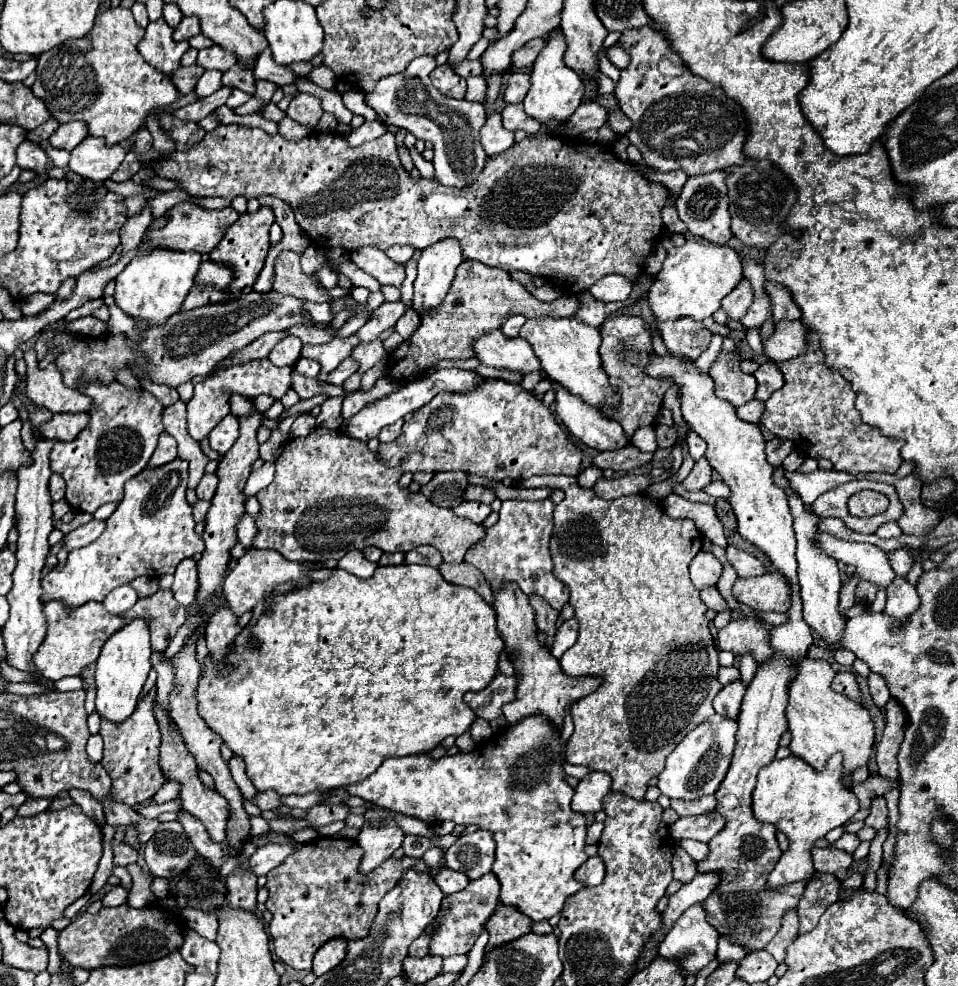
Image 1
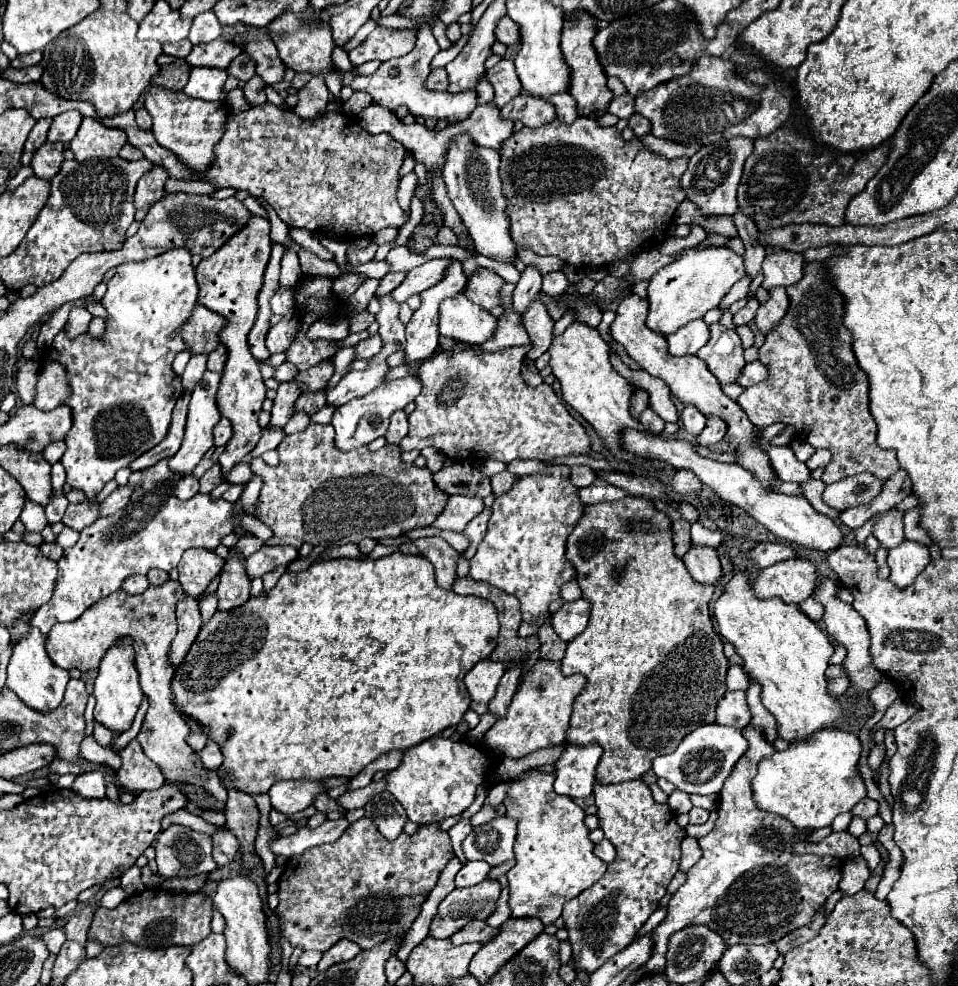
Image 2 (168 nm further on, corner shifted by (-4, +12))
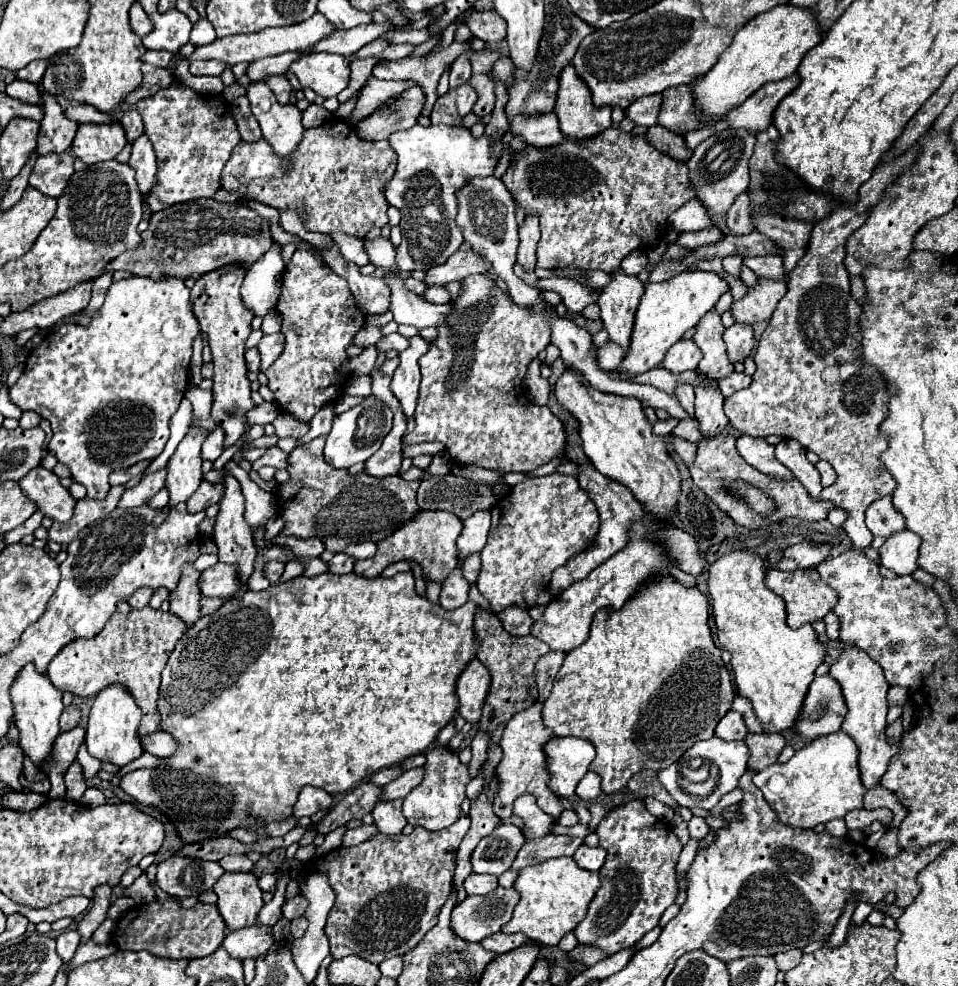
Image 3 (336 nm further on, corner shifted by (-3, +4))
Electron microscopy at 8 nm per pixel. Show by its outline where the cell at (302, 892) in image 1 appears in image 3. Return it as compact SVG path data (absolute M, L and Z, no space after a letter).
M459 814L459 820L439 832L429 832L423 826L415 826L409 836L383 836L375 834L371 840L351 846L337 848L315 860L315 872L325 872L329 876L331 888L335 890L335 906L328 914L325 933L331 942L331 956L345 958L357 954L369 962L381 964L387 958L403 956L419 944L419 940L435 926L439 908L447 902L451 892L451 878L455 870L457 848L469 830L469 816Z

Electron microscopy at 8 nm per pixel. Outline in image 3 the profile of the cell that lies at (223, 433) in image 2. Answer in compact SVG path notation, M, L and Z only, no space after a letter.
M215 428L215 430L205 438L205 442L203 442L201 458L215 462L215 460L221 456L223 448L225 448L225 446L223 446L223 438L225 438L223 430L221 430L221 428Z

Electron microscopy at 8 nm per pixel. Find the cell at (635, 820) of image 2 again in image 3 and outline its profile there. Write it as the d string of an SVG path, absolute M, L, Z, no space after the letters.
M631 800L613 808L597 826L599 846L607 850L601 874L601 888L593 896L585 920L575 928L581 944L593 944L609 954L635 946L649 930L659 924L661 914L679 894L675 866L683 850L671 826L651 816L643 802Z

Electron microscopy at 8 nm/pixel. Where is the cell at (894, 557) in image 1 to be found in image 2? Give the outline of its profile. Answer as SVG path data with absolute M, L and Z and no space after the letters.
M888 510L888 512L880 514L878 522L874 524L874 536L880 540L880 544L886 550L900 546L906 540L906 536L902 532L902 512Z

